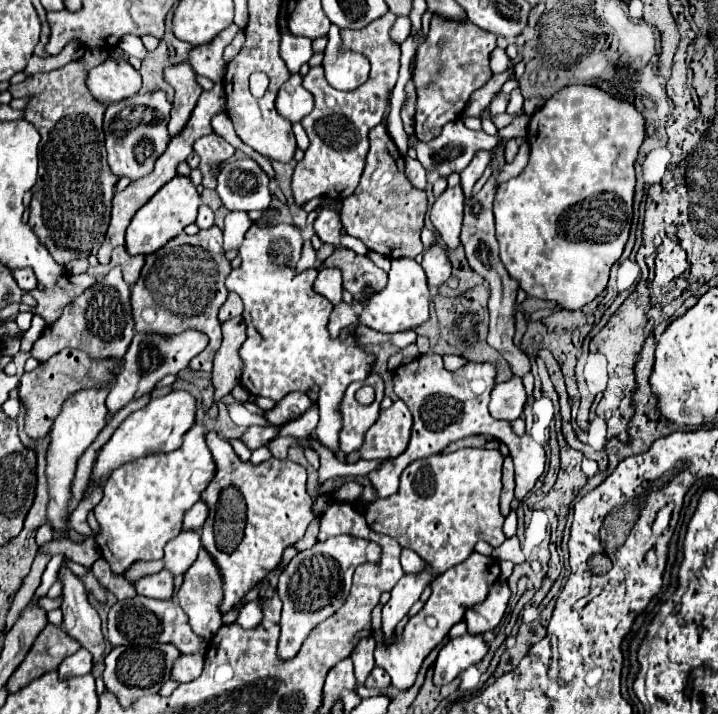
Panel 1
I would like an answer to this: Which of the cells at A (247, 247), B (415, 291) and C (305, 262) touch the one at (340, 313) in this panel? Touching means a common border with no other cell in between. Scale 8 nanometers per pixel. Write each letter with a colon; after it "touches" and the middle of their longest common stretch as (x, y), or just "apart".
A: touches (327, 325)
B: touches (358, 314)
C: apart

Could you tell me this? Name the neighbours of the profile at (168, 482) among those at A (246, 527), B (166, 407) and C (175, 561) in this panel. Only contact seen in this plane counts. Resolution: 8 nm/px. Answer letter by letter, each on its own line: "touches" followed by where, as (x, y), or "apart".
A: touches (213, 460)
B: touches (150, 454)
C: touches (169, 542)

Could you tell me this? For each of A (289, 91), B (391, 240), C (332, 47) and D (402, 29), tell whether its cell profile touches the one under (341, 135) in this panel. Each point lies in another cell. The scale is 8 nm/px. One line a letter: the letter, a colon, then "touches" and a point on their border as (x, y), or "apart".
A: touches (311, 96)
B: touches (365, 160)
C: touches (355, 87)
D: touches (389, 33)

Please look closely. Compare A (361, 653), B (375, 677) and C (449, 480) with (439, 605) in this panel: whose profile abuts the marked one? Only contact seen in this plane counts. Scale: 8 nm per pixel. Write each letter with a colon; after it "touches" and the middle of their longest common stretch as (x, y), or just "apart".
A: touches (374, 649)
B: touches (386, 672)
C: touches (450, 567)

